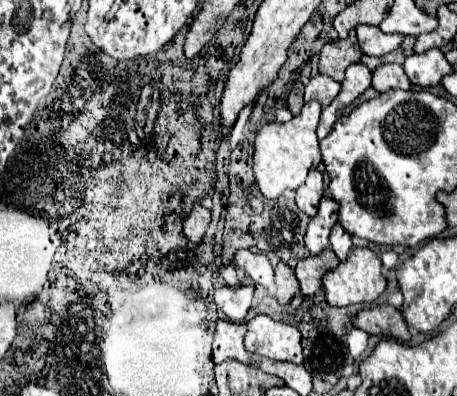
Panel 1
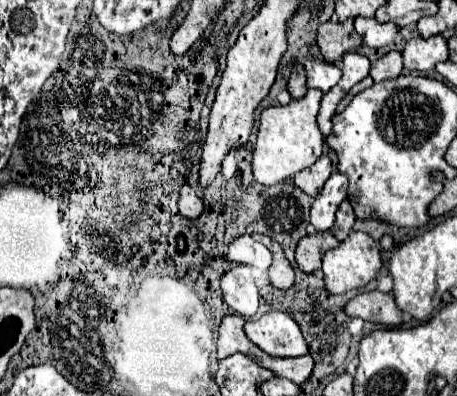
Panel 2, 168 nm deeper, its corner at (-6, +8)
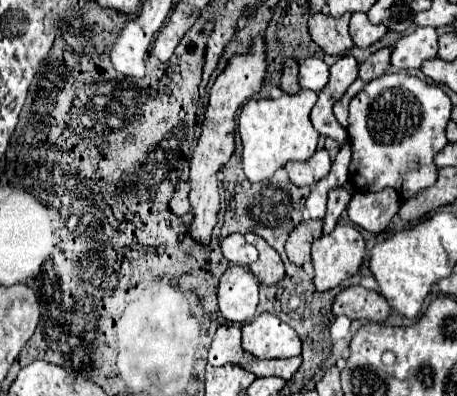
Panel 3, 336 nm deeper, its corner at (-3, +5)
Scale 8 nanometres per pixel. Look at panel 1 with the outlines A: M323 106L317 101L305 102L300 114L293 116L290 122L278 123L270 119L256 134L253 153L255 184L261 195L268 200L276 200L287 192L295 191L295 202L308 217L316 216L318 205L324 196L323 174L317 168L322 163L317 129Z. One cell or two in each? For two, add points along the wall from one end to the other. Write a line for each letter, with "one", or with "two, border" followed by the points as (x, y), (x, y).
A: two, border (316, 169), (312, 169), (303, 182), (294, 190)

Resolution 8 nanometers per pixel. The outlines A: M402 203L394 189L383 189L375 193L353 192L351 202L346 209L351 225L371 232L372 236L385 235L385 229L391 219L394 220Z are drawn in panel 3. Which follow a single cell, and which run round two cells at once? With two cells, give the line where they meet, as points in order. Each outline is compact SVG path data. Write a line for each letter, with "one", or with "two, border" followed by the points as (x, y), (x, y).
A: one

